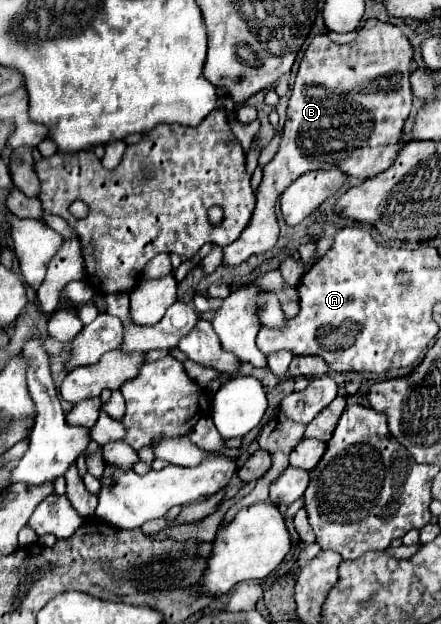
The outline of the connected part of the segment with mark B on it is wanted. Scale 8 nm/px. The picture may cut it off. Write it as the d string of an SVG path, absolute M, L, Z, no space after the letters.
M368 20L362 30L358 30L358 38L352 44L338 46L334 44L328 34L320 34L312 38L310 46L306 48L304 58L300 60L300 70L296 76L296 84L292 88L292 96L288 102L288 118L284 136L280 142L280 150L272 162L264 166L262 184L256 190L256 210L252 216L250 226L244 234L230 246L222 250L222 264L224 266L240 266L248 256L262 254L274 248L278 240L278 220L274 214L274 206L278 196L292 184L296 178L310 170L328 170L336 166L348 176L358 180L372 178L392 166L396 160L402 142L402 128L410 116L412 108L412 90L410 90L410 62L412 62L412 46L408 38L400 32L398 26L380 20Z

